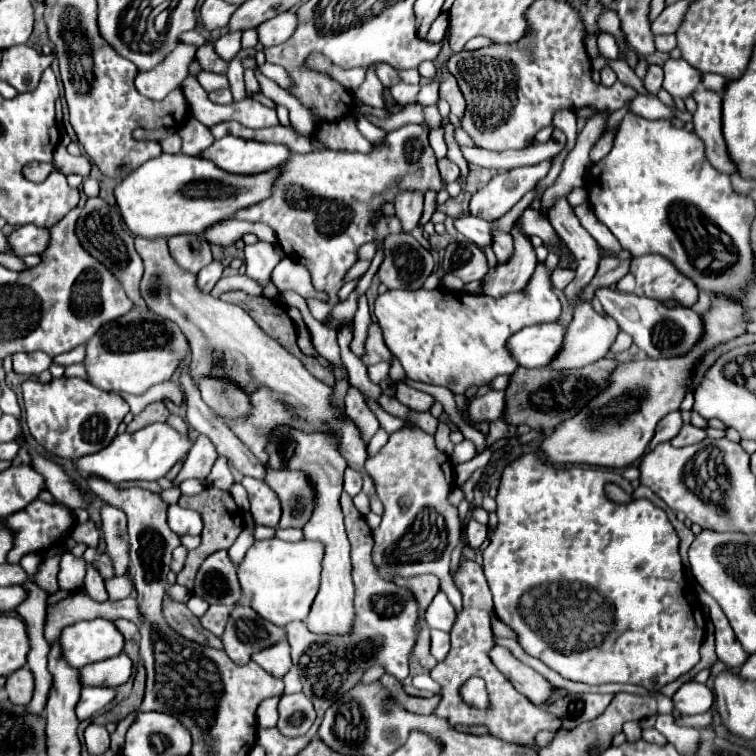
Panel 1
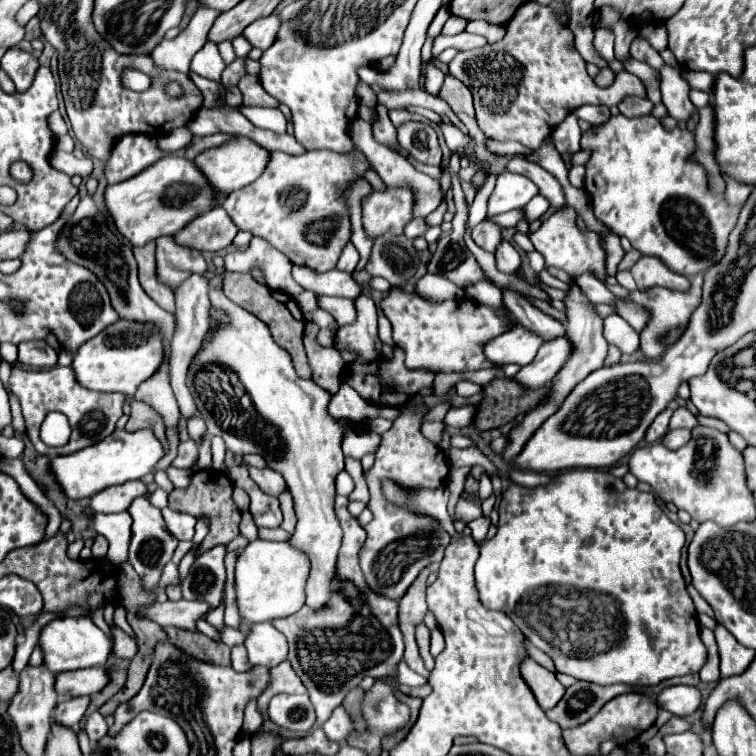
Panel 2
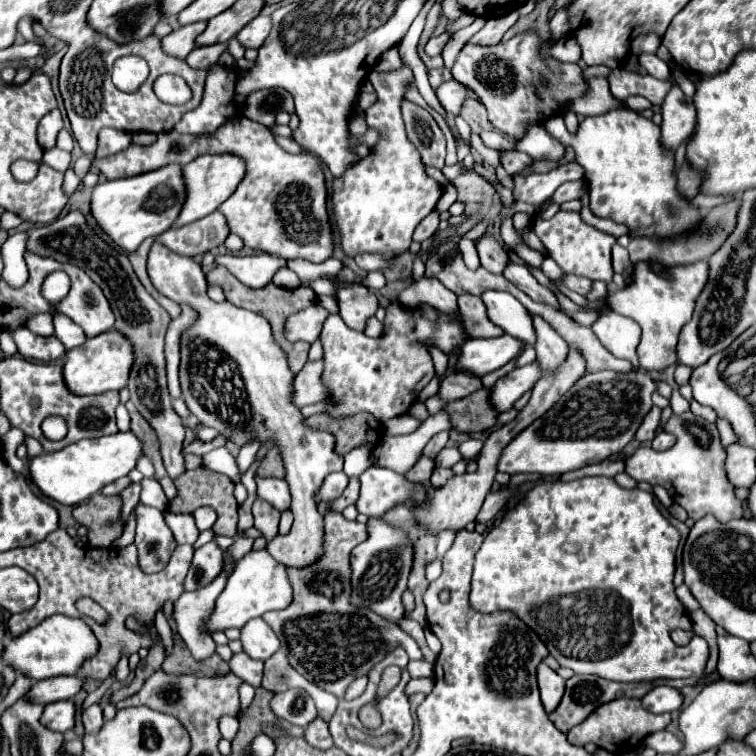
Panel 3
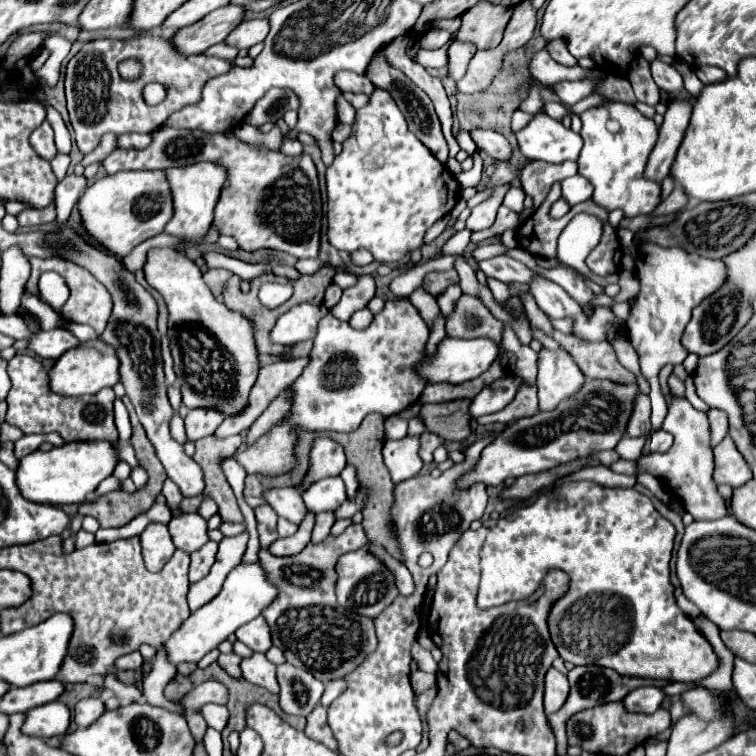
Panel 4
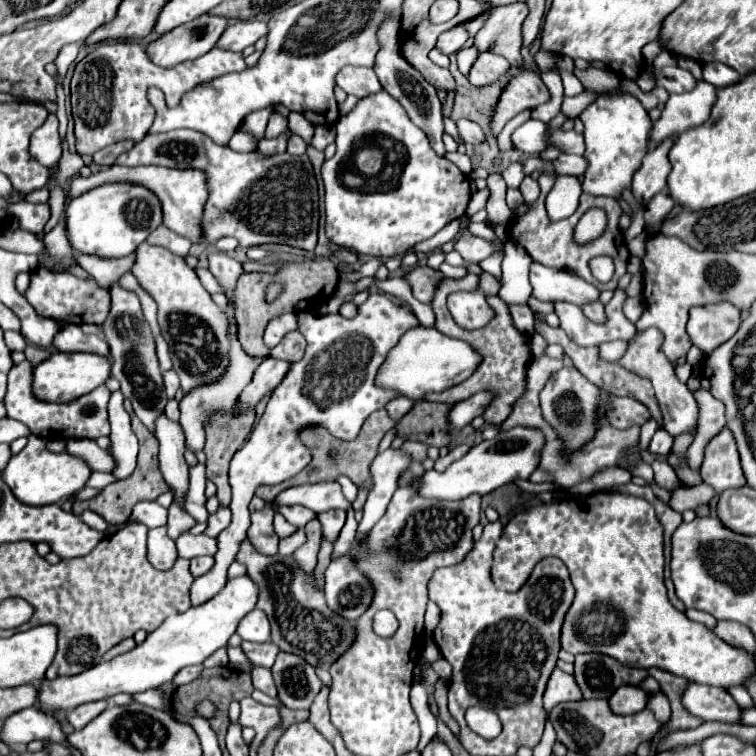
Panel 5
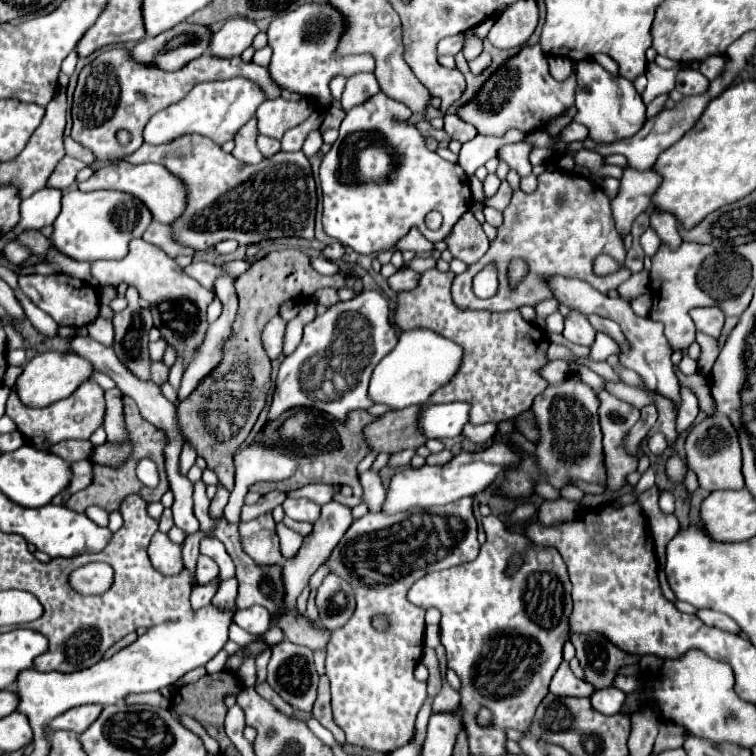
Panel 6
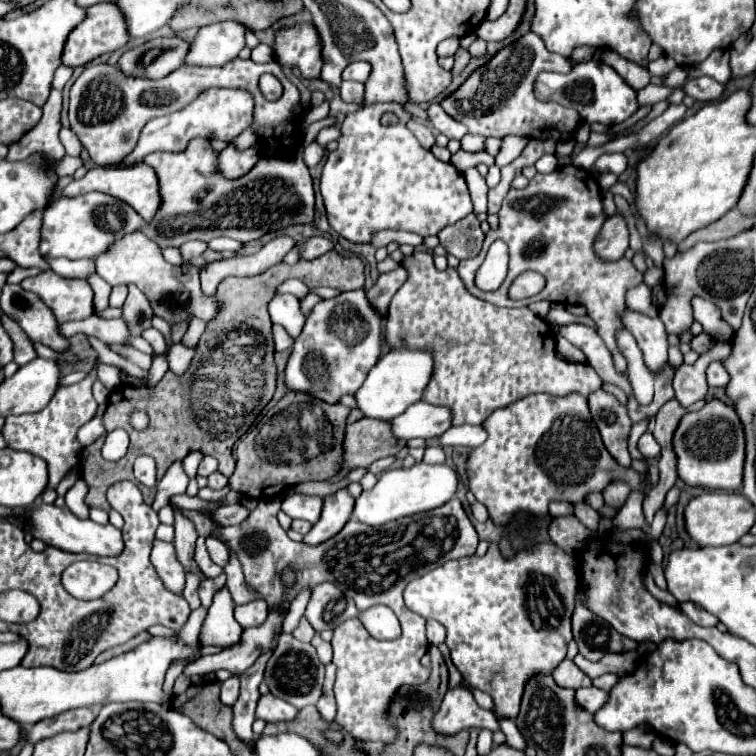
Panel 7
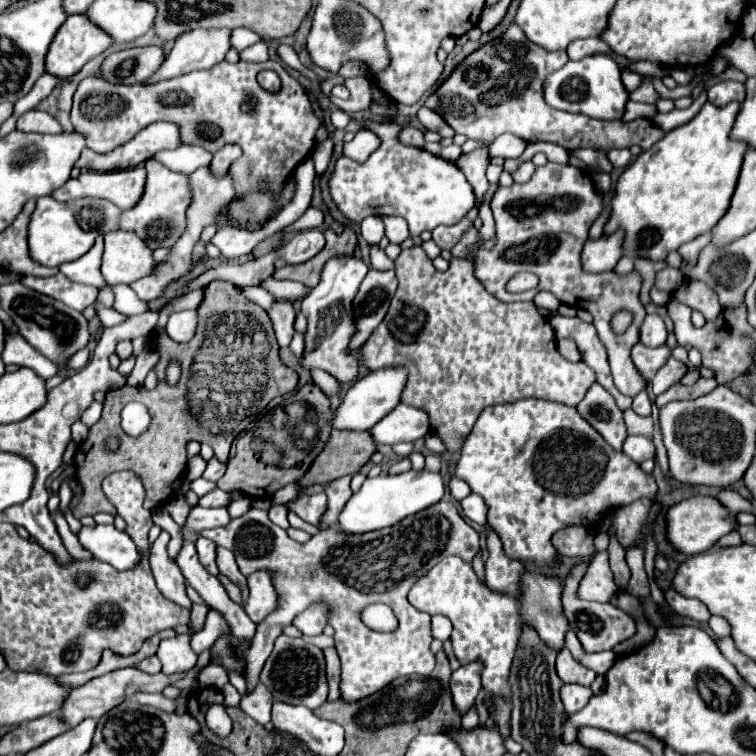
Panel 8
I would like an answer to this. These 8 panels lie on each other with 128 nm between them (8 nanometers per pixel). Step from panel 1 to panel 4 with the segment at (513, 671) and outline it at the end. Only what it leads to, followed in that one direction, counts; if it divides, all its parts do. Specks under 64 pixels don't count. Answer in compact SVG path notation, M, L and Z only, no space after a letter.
M550 668L546 674L546 690L544 690L544 712L546 716L554 714L556 710L562 708L570 692L570 682L568 678L558 672L556 668Z

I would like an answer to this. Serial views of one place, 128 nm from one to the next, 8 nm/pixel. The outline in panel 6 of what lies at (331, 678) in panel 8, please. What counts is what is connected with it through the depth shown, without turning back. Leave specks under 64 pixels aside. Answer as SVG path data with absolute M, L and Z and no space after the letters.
M326 674L320 678L318 698L316 698L316 702L314 702L312 714L314 714L314 718L316 718L324 728L328 728L328 730L334 734L334 738L336 738L338 744L344 744L344 742L346 742L346 740L344 740L344 732L338 728L338 724L336 724L334 718L332 718L332 706L330 706L330 680L328 680Z

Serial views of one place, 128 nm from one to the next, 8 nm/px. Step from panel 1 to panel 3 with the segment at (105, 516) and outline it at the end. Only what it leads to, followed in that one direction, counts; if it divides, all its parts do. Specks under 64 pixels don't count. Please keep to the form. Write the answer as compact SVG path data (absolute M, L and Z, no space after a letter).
M118 478L116 482L112 482L112 484L108 484L108 486L104 486L102 488L102 494L108 494L108 496L118 496L126 486L130 484L130 478Z

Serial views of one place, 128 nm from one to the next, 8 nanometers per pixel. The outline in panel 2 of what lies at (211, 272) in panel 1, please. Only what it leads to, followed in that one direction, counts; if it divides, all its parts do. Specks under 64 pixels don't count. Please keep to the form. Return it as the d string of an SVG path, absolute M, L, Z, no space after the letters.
M192 274L182 286L176 288L174 294L176 294L176 330L172 338L172 350L170 350L170 386L174 390L182 416L188 418L196 414L196 404L192 400L192 394L186 388L186 370L188 370L188 364L192 362L192 356L196 356L196 348L200 348L200 342L204 340L204 334L208 332L208 324L210 324L208 278Z

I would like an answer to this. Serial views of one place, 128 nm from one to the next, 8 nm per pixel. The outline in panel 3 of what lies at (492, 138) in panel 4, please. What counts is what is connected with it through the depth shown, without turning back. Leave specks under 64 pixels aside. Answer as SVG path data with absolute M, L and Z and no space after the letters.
M500 150L502 158L502 168L508 172L508 174L516 174L520 172L524 166L528 166L532 162L532 158L524 156L524 152L518 152L518 150Z

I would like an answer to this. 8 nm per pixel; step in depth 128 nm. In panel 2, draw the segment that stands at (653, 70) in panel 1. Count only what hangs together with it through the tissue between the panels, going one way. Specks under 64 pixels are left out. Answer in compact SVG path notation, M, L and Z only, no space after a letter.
M628 57L627 60L623 62L624 69L640 78L647 90L647 97L652 101L654 105L661 102L661 92L660 92L660 76L657 70L644 62L640 62Z

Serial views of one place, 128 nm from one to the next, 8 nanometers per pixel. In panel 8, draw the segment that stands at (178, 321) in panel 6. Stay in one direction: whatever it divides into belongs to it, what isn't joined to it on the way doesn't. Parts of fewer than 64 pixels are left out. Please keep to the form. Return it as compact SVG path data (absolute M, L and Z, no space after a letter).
M114 230L104 236L102 276L110 286L132 284L132 280L150 274L154 266L152 250L134 232Z

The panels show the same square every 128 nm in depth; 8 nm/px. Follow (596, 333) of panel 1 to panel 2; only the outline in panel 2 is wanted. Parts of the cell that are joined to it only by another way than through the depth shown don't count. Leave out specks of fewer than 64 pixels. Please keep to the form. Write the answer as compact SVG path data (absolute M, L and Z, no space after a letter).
M566 336L546 342L538 350L536 358L530 364L520 368L520 372L514 376L514 380L518 384L522 384L524 388L536 390L536 388L544 386L562 368L562 364L568 360L570 352L572 352L572 348L570 348L570 342L566 340Z

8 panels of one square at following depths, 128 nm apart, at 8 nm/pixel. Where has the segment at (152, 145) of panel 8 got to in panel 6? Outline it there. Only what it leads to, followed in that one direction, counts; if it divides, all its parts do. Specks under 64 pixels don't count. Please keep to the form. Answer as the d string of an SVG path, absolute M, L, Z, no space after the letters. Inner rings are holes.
M232 78L224 82L202 82L196 88L192 88L192 92L184 100L160 110L150 118L150 122L144 128L144 142L156 146L156 144L168 144L184 134L200 134L222 146L224 142L234 140L236 132L250 118L254 118L254 112L262 102L264 94L250 80ZM64 156L64 158L58 162L58 166L56 166L56 170L52 172L52 176L48 178L48 184L54 186L54 188L66 190L66 188L70 188L70 186L74 184L76 172L78 172L80 168L82 168L82 162L80 162L80 160L70 158L70 156Z

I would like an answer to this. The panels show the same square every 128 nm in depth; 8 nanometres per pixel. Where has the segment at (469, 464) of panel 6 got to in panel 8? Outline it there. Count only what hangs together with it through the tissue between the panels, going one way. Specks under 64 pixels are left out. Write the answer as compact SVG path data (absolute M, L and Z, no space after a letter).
M408 470L404 474L380 474L376 478L366 478L362 488L352 494L352 498L346 502L344 510L340 512L340 532L344 534L364 534L372 530L380 530L386 526L398 524L402 518L416 514L436 502L444 496L444 480L438 472L428 470Z

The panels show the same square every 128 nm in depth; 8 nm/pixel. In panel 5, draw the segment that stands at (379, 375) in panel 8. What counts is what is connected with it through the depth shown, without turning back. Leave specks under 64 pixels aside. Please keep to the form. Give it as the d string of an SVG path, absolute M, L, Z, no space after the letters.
M418 324L410 328L400 338L400 342L390 350L388 358L384 360L376 374L376 386L398 392L404 398L418 402L430 392L442 392L450 386L464 382L468 376L472 376L478 364L480 364L478 352L474 352L464 340L444 336L436 328L426 328Z

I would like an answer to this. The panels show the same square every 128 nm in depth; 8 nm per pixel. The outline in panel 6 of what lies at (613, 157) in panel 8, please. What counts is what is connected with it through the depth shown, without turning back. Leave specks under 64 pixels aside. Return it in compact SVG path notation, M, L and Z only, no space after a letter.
M580 150L576 154L576 166L584 166L590 170L590 174L594 176L614 176L620 180L622 176L622 168L620 166L610 166L604 162L604 156L592 150Z

